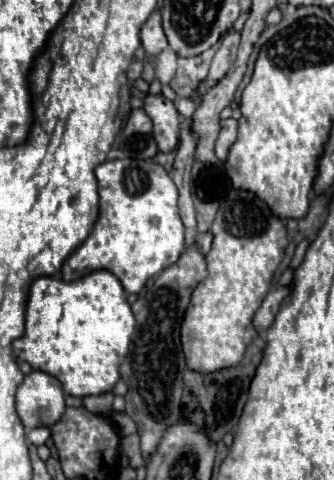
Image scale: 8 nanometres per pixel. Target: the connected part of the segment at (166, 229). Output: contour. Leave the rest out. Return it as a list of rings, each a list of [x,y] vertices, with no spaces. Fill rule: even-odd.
[[[135,158],[105,160],[103,164],[95,168],[95,176],[99,180],[99,198],[101,198],[99,220],[93,226],[93,232],[89,234],[89,238],[63,262],[61,278],[69,282],[93,270],[109,270],[115,276],[119,276],[123,288],[129,294],[135,294],[145,286],[145,282],[151,276],[175,264],[181,252],[185,250],[185,226],[179,218],[177,188],[171,176],[167,174],[167,170],[161,164],[155,164],[151,160],[135,160]]]

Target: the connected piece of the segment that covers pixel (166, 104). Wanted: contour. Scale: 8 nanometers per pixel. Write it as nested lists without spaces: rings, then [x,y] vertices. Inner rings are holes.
[[[145,96],[145,112],[153,120],[153,136],[161,152],[175,150],[179,142],[179,112],[175,104],[163,96]]]

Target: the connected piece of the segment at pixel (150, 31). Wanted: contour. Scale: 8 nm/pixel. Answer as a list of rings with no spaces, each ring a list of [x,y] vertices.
[[[155,10],[147,22],[143,24],[141,28],[141,44],[145,48],[145,52],[149,56],[157,56],[161,50],[165,50],[169,44],[167,44],[167,38],[163,34],[163,28],[161,28],[161,12]]]

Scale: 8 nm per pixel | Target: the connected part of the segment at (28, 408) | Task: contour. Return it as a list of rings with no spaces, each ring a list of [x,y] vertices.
[[[33,370],[17,388],[17,412],[27,430],[51,428],[65,412],[65,394],[55,376]]]

